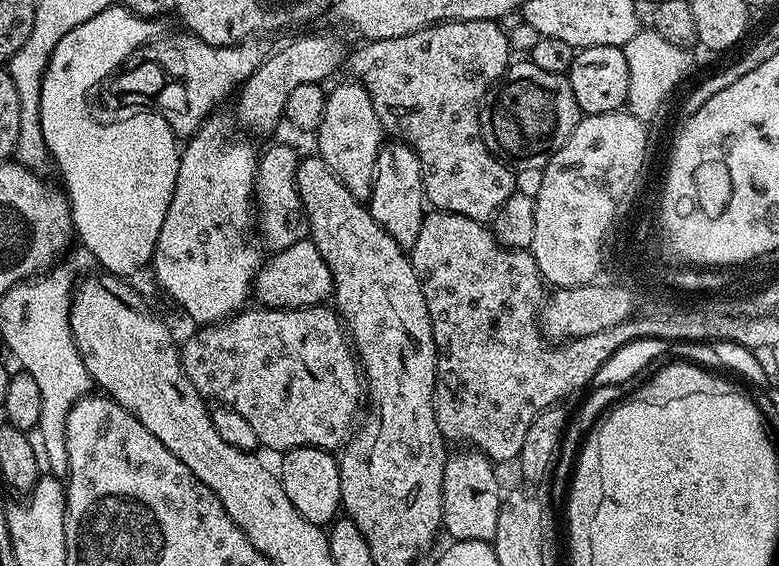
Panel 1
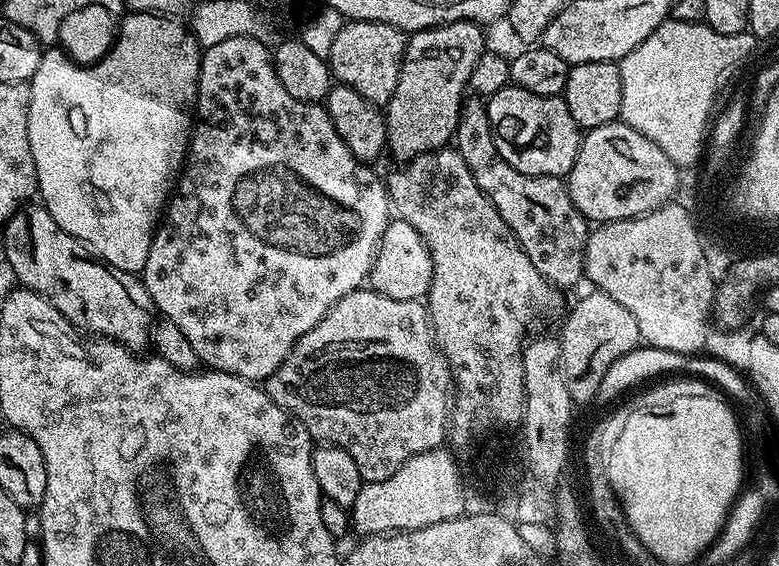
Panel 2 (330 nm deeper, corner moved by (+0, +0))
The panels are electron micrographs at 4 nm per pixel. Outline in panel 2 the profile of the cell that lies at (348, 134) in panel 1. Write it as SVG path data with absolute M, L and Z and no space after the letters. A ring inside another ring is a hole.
M348 20L341 23L326 59L339 83L358 90L358 94L366 97L371 104L386 106L394 94L394 86L398 86L398 74L404 65L405 43L405 33L399 28L382 22Z

